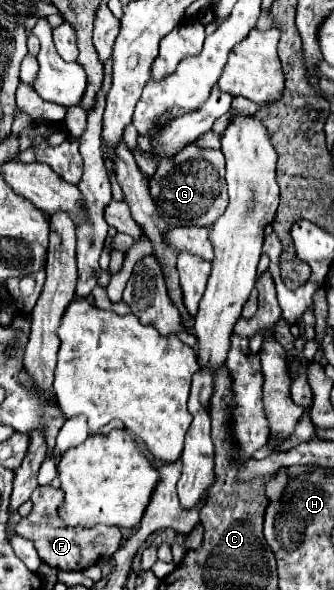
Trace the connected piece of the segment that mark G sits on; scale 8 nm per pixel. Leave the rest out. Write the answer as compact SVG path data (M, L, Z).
M195 144L185 146L175 158L159 162L157 172L149 180L149 192L155 202L157 214L169 228L175 226L203 226L209 228L219 214L227 208L227 186L225 186L225 158L221 150L197 148Z

